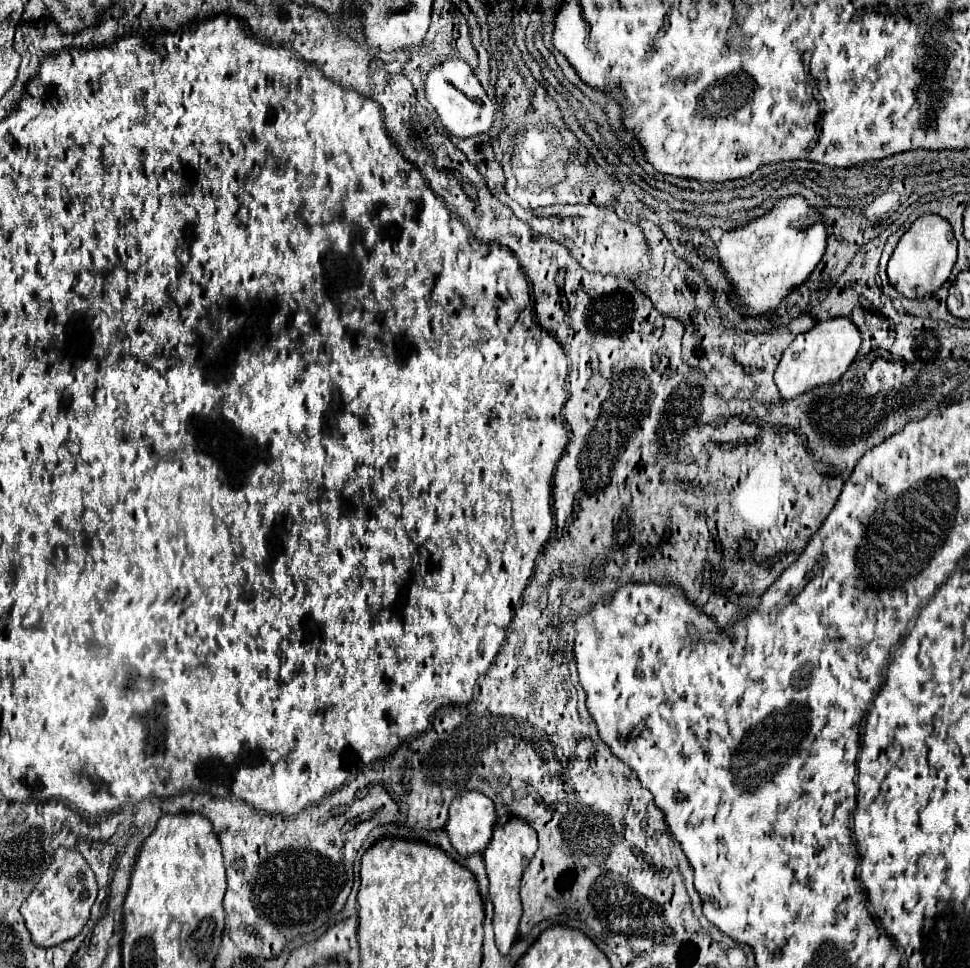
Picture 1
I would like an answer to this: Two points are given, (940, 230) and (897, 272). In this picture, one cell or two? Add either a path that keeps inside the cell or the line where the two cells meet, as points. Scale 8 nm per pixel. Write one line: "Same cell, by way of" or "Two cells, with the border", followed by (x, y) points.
Same cell, by way of (923, 255)

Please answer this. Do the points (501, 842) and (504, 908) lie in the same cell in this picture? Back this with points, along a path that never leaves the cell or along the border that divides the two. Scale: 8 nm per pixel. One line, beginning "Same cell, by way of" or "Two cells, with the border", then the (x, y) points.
Same cell, by way of (497, 855)

